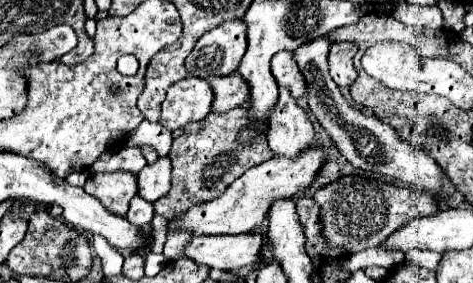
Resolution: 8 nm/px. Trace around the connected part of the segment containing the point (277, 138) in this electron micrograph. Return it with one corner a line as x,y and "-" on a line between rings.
279,86
279,100
267,122
267,140
275,156
299,154
305,146
311,146
315,138
313,124
305,110
297,106
285,86

